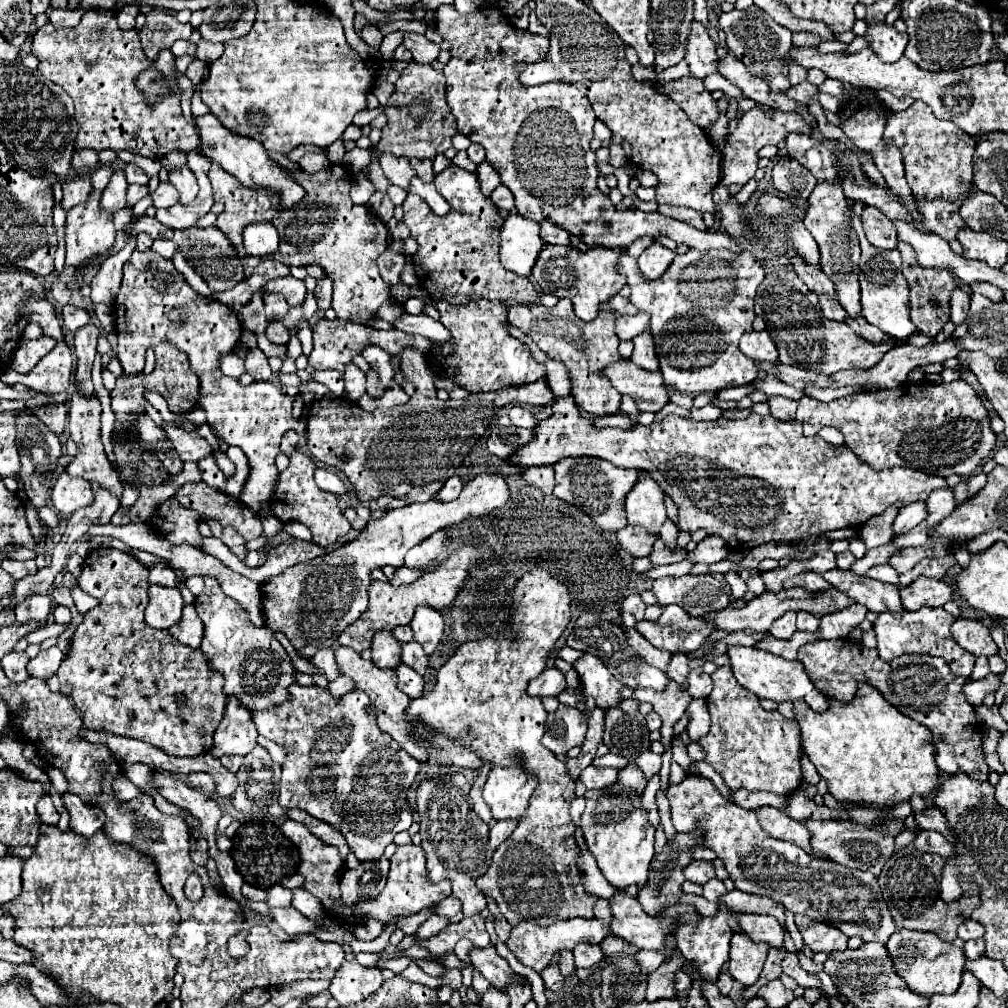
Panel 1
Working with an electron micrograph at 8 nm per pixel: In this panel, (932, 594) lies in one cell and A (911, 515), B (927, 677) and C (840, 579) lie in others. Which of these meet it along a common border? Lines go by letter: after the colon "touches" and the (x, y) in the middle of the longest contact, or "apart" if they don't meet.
A: apart
B: apart
C: touches (900, 600)

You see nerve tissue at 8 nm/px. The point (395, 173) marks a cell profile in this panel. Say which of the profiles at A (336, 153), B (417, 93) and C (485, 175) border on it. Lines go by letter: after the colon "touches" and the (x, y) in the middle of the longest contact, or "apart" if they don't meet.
A: apart
B: touches (394, 155)
C: apart

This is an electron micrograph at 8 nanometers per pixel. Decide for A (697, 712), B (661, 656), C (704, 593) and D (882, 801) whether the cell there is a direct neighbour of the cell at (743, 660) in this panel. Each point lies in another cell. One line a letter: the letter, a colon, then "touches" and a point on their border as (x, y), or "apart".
A: apart
B: apart
C: apart
D: touches (811, 707)

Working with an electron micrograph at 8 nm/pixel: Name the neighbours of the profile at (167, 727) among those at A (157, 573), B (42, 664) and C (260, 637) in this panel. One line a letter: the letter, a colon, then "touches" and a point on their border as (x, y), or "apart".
A: touches (148, 574)
B: touches (58, 666)
C: touches (215, 672)

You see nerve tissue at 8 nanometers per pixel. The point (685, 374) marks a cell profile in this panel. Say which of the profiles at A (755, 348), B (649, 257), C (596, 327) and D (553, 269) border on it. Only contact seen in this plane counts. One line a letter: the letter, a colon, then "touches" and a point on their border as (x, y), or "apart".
A: touches (740, 348)
B: touches (657, 277)
C: apart
D: touches (619, 270)

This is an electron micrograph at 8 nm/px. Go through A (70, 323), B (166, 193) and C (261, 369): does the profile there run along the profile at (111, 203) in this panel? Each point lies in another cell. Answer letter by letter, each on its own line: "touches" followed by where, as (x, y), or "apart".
A: apart
B: apart
C: apart

